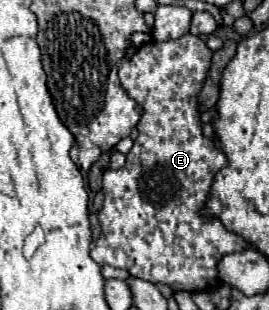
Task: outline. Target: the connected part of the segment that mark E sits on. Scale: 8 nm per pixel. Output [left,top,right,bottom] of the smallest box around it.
[91,34,249,292]

